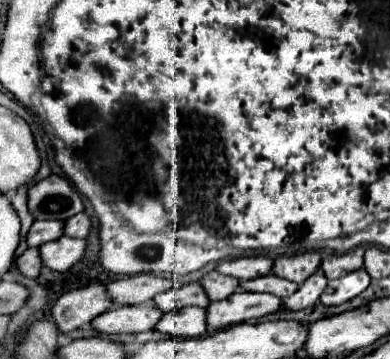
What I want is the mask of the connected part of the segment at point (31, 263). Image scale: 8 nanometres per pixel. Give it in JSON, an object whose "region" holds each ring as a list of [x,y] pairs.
{"region":[[[28,248],[18,260],[16,260],[16,266],[18,270],[28,276],[28,278],[36,278],[40,274],[40,268],[42,268],[42,258],[40,258],[40,252],[38,248]]]}

